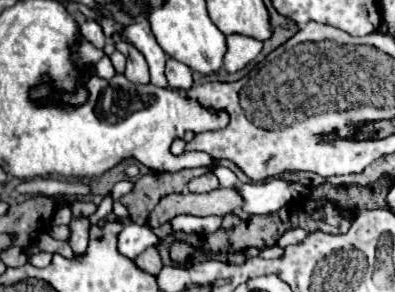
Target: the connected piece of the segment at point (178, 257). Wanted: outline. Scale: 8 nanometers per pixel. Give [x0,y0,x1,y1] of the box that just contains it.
[171,242,195,264]

